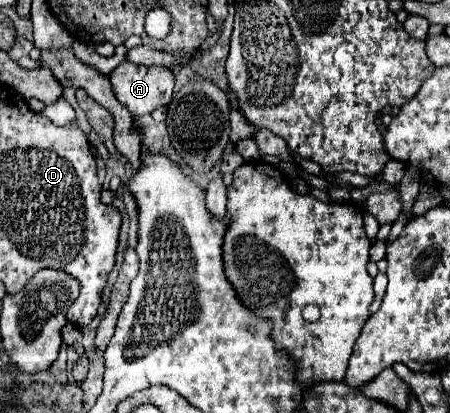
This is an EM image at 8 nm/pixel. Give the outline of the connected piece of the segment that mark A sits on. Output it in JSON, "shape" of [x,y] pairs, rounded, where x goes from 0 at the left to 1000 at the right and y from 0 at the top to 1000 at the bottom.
{"shape":[[[280,145],[244,174],[244,199],[262,247],[276,252],[293,281],[320,281],[382,242],[391,194],[378,165],[307,160]]]}

